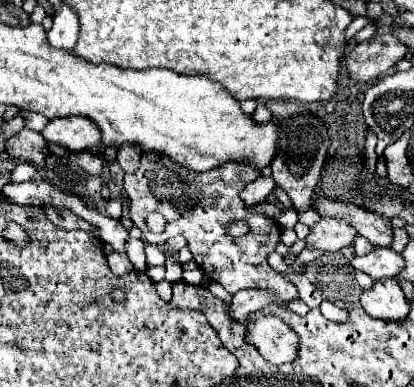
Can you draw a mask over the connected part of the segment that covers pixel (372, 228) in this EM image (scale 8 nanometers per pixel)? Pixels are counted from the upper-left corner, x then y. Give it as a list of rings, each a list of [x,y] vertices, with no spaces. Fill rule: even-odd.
[[[317,200],[317,212],[321,216],[347,218],[347,222],[351,222],[355,230],[361,236],[365,236],[373,246],[391,248],[393,244],[391,220],[367,208],[359,208],[351,202],[339,202],[339,200]]]

